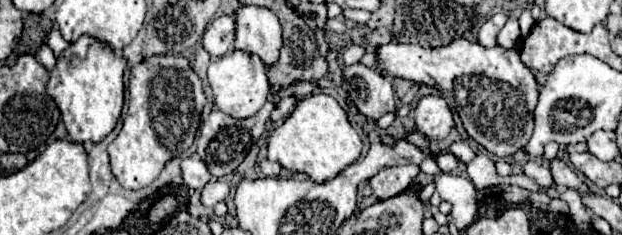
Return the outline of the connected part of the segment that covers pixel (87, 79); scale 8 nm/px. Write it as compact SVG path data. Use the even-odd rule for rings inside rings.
M81 37L71 43L57 59L51 79L47 83L47 95L53 97L61 111L63 125L73 143L99 143L103 141L119 121L123 109L123 71L125 59L117 57L111 47L97 43L97 39ZM79 57L79 65L73 67L69 61Z

